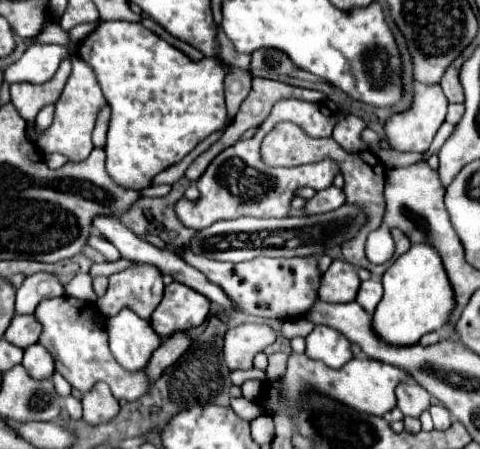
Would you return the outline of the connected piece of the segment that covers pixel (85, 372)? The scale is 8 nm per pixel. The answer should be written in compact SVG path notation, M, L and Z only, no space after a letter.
M67 295L43 299L43 303L39 303L39 307L35 309L35 317L43 327L39 343L43 343L43 347L47 349L53 349L55 371L61 373L73 389L87 393L95 383L105 381L119 401L133 401L147 393L149 383L145 371L141 369L137 373L129 373L113 359L107 347L107 333L103 329L103 323L97 321L101 313L95 303L85 303Z

